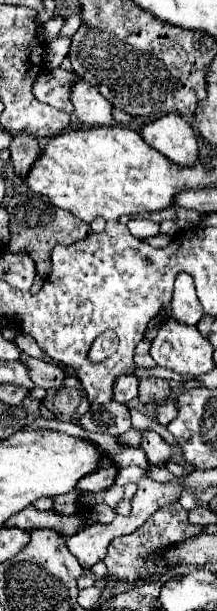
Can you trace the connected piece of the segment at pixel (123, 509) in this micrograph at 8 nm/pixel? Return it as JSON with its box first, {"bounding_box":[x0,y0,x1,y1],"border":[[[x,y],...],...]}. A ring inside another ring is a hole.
{"bounding_box":[115,485,135,515],"border":[[[131,485],[131,489],[125,487],[125,497],[123,497],[123,501],[119,501],[119,503],[115,505],[115,513],[119,513],[119,515],[129,515],[129,511],[131,511],[131,497],[133,497],[133,491],[135,491],[135,485]]]}

